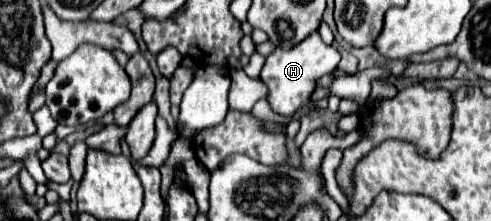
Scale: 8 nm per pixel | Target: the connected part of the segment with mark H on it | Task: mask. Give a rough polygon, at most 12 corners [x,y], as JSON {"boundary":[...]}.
{"boundary":[[318,31],[266,59],[272,111],[294,115],[340,63]]}

